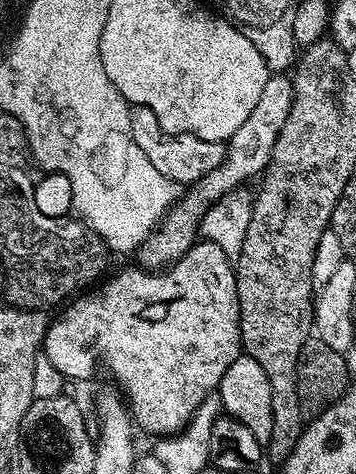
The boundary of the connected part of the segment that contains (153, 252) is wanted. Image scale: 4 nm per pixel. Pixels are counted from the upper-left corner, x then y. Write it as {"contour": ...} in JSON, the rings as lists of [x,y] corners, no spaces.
{"contour":[[[284,74],[271,75],[264,84],[264,91],[248,121],[240,126],[239,130],[230,136],[226,156],[221,166],[210,171],[204,178],[198,180],[190,192],[181,197],[178,203],[166,213],[159,227],[151,232],[149,238],[136,249],[137,263],[146,270],[165,270],[177,262],[199,239],[198,223],[202,220],[202,205],[219,203],[228,193],[239,189],[242,182],[261,175],[270,164],[272,148],[280,130],[284,128],[288,114],[291,112],[292,98],[294,97],[293,81]]]}

